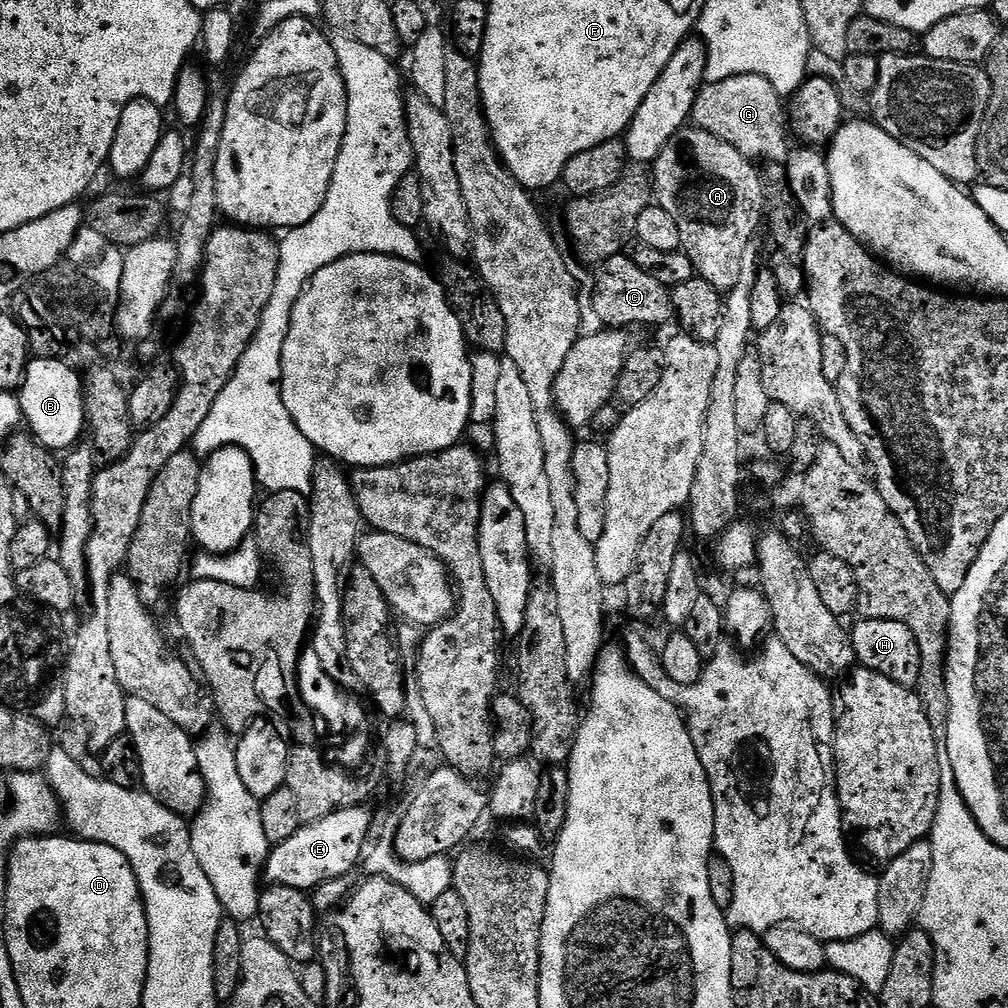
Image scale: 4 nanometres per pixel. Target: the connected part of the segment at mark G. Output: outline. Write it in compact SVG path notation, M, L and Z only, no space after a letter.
M737 75L726 80L705 83L696 96L692 107L691 119L693 123L735 147L742 155L751 160L766 158L771 163L785 163L790 153L790 129L787 111L783 99L778 95L769 79L762 75Z

